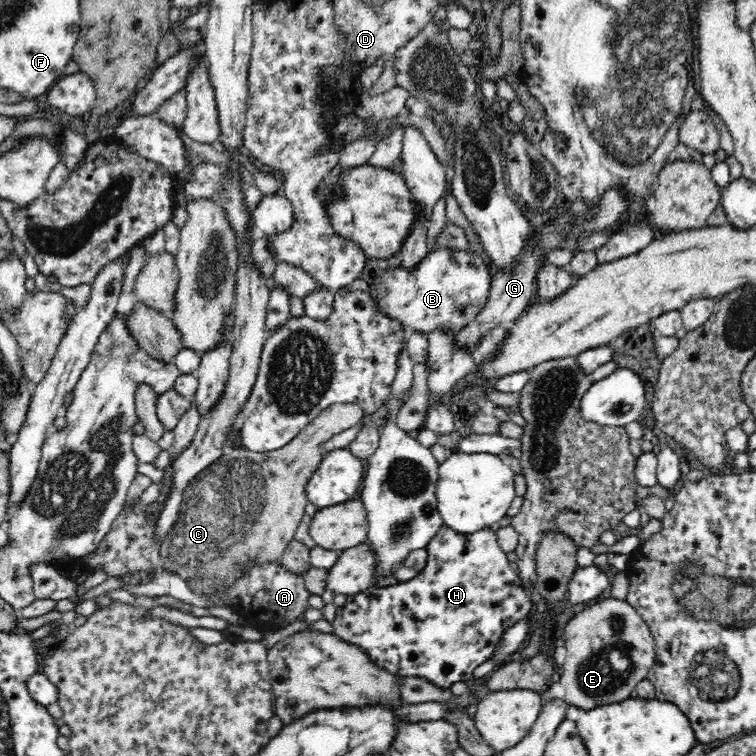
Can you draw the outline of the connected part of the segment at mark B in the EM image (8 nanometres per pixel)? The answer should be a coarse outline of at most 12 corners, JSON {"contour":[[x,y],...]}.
{"contour":[[435,248],[371,293],[410,332],[458,332],[482,314],[486,257]]}

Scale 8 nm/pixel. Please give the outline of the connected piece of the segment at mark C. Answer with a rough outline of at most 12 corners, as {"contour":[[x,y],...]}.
{"contour":[[322,410],[293,441],[226,450],[185,488],[161,544],[185,582],[230,587],[294,540],[323,444],[360,423]]}

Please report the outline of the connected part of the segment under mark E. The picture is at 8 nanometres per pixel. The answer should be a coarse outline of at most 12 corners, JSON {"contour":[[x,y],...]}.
{"contour":[[606,598],[564,626],[557,690],[584,710],[654,667],[649,626]]}

